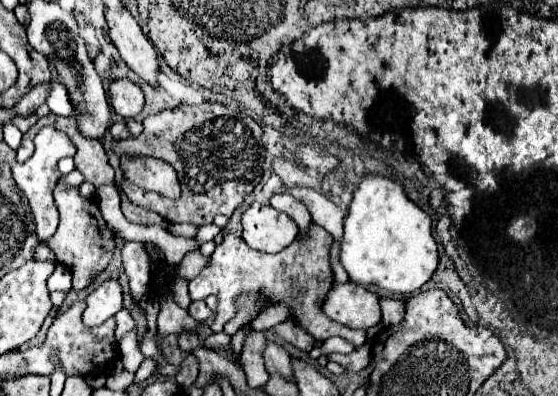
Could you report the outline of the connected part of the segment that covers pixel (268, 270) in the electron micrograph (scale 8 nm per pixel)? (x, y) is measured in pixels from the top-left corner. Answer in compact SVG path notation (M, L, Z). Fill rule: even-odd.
M311 224L309 236L305 240L295 240L287 248L283 248L279 254L261 254L251 250L243 238L237 238L231 232L223 232L225 240L219 244L213 252L211 264L189 282L189 294L191 300L205 300L207 296L217 296L217 322L213 320L211 332L221 332L223 326L235 316L235 298L241 292L265 292L269 302L281 302L287 304L295 322L303 326L309 334L313 334L317 340L327 340L331 336L341 336L355 346L365 344L367 332L363 330L351 330L337 322L333 322L325 312L321 310L321 302L327 296L327 292L333 286L333 270L329 266L329 248L333 244L333 236L325 232L321 226Z

